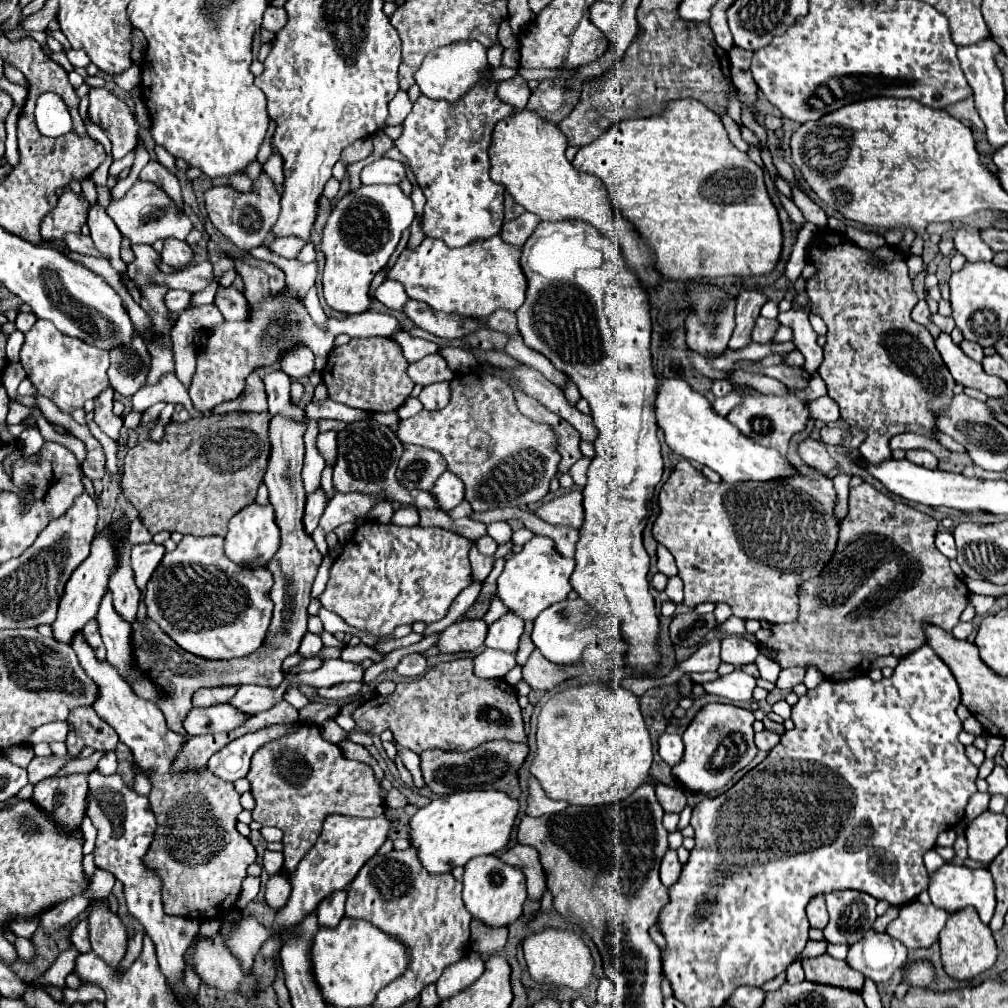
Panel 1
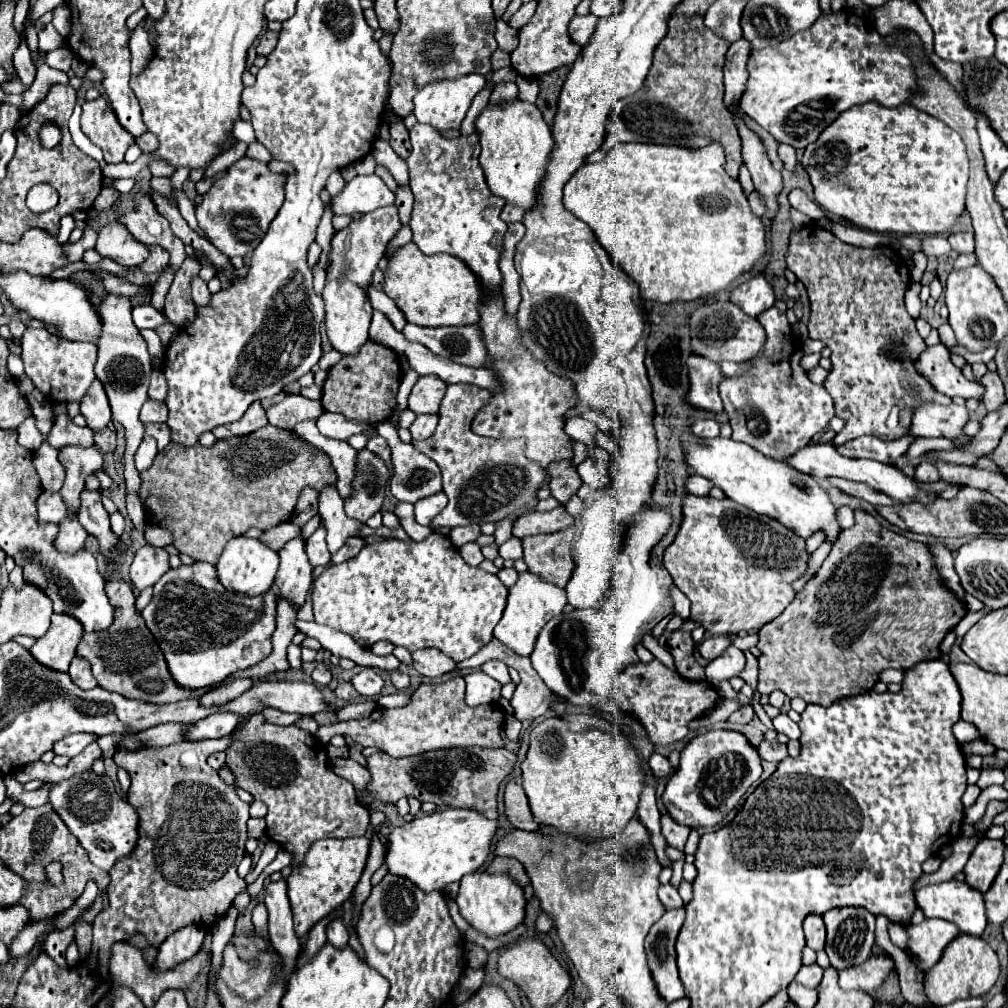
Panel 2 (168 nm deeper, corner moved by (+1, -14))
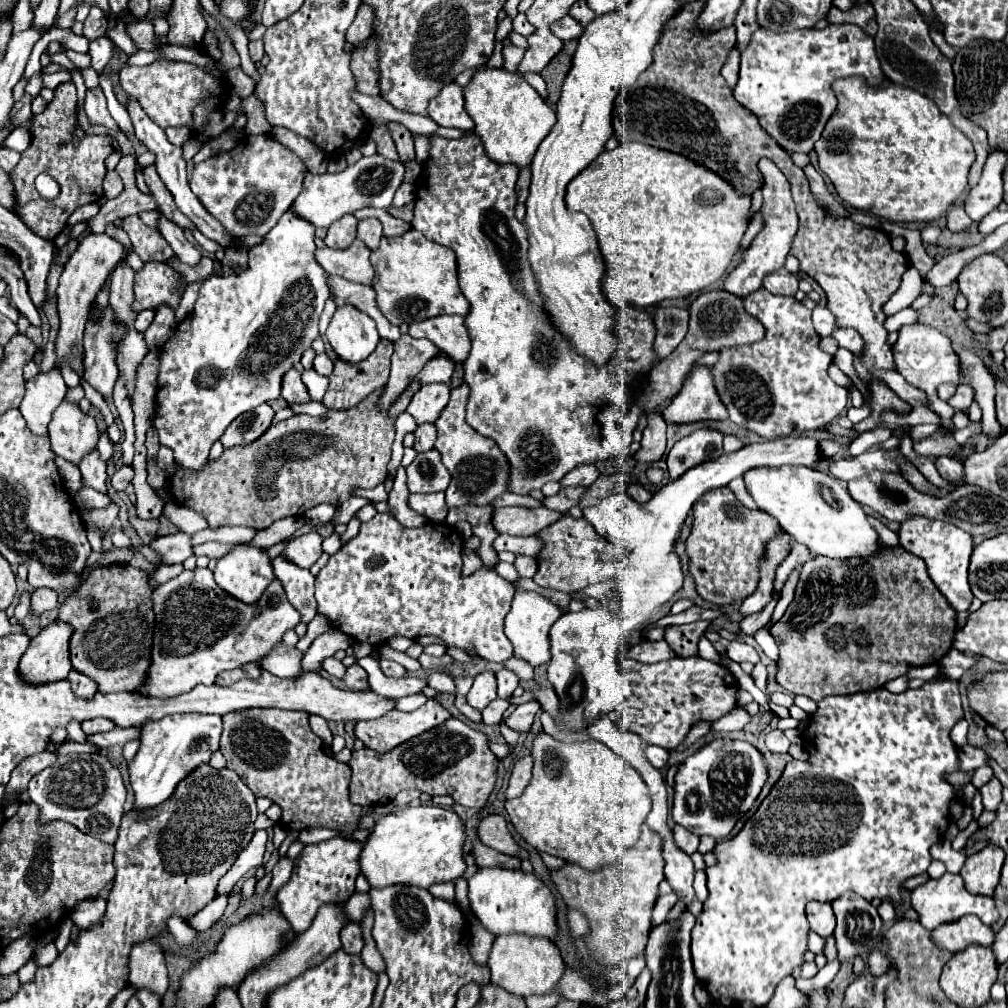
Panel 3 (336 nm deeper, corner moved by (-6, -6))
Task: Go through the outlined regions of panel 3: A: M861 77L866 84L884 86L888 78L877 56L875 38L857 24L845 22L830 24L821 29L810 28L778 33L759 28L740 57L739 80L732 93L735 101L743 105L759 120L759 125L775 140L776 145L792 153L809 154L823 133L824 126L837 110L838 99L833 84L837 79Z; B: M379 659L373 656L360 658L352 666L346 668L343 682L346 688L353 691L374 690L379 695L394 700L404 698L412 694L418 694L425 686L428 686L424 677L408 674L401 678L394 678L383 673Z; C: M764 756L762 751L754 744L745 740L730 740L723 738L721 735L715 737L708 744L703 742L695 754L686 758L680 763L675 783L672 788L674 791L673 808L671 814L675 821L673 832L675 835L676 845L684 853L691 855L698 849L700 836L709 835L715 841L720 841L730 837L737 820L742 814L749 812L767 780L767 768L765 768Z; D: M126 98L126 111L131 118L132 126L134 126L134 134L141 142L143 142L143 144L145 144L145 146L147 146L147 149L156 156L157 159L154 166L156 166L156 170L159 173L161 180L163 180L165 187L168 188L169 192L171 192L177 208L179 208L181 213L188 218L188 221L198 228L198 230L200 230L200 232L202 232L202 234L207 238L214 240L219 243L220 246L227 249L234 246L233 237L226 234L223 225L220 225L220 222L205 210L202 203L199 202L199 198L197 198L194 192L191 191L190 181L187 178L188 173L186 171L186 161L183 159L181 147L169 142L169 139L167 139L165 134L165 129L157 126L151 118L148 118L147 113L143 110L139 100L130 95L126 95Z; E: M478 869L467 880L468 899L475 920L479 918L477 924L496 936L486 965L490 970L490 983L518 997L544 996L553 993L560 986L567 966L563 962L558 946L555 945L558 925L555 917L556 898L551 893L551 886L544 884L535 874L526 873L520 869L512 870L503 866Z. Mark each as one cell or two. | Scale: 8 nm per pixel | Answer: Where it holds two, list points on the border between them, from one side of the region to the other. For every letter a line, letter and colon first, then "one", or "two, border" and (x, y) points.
A: one
B: two, border (358, 661), (360, 667), (367, 675), (369, 688)
C: two, border (675, 825), (681, 825), (699, 837)
D: one
E: two, border (496, 936), (519, 932), (529, 935), (542, 935), (554, 941)

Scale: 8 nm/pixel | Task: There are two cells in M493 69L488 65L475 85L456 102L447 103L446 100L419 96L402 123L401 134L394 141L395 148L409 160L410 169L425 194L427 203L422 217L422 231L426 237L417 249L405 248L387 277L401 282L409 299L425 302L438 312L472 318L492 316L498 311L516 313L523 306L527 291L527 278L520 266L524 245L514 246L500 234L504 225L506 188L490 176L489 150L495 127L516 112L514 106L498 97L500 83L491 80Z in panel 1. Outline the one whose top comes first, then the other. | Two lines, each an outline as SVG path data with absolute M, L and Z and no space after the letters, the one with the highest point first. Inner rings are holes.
M491 65L480 73L474 86L453 103L435 100L421 95L413 103L412 110L402 123L402 131L394 141L395 148L407 160L418 186L425 194L426 204L422 220L422 231L429 238L443 240L449 247L461 247L477 239L492 238L501 233L504 225L504 194L506 188L492 180L490 176L491 158L489 150L493 142L493 132L497 123L509 119L516 112L514 106L498 97L500 83L491 80Z
M500 233L461 247L449 247L443 240L425 237L417 249L405 248L387 277L401 282L409 299L425 302L438 312L472 318L492 316L498 311L516 313L523 306L527 291L527 278L520 266L523 248L524 245L514 246L505 241Z

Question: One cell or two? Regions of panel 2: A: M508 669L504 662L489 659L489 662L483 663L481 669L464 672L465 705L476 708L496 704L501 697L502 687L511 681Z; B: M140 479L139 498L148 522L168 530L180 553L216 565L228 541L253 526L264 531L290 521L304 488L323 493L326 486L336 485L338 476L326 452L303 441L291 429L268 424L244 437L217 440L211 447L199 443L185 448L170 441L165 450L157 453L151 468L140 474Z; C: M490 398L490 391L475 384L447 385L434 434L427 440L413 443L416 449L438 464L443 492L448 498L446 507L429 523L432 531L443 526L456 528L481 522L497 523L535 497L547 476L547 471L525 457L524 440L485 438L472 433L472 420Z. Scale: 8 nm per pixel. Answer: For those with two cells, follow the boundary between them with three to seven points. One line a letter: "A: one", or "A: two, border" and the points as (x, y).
A: two, border (480, 669), (492, 677), (503, 686)
B: one
C: one

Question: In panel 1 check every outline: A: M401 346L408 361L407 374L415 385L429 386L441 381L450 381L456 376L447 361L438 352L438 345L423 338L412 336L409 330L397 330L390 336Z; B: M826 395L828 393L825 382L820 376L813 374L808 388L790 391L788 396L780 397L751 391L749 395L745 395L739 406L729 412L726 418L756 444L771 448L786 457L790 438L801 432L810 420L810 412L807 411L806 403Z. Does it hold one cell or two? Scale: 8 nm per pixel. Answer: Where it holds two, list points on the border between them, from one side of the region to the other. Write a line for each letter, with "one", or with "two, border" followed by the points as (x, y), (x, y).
A: two, border (437, 351), (435, 350), (408, 363)
B: one

